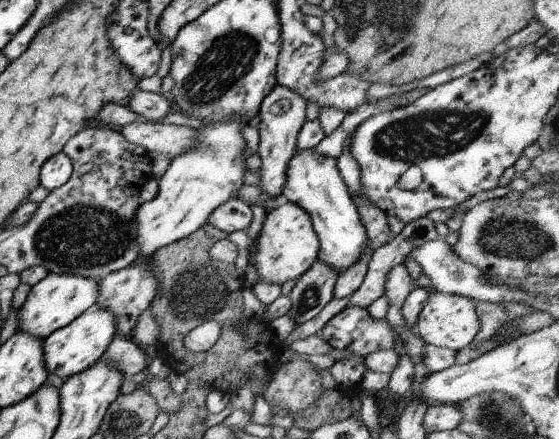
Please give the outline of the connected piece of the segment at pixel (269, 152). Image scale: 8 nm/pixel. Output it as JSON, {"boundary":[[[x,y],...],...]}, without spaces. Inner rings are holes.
{"boundary":[[[275,84],[259,104],[257,116],[258,136],[257,154],[261,160],[259,183],[257,184],[269,197],[281,196],[288,159],[297,149],[297,134],[304,124],[305,100],[285,86]]]}

